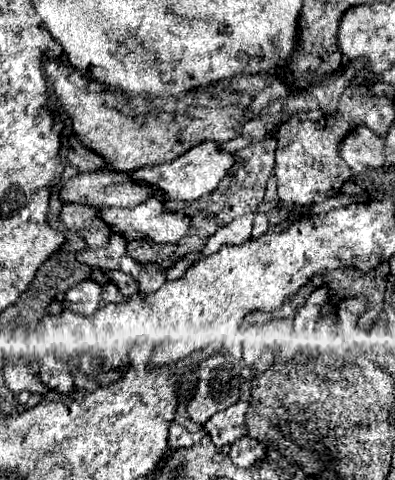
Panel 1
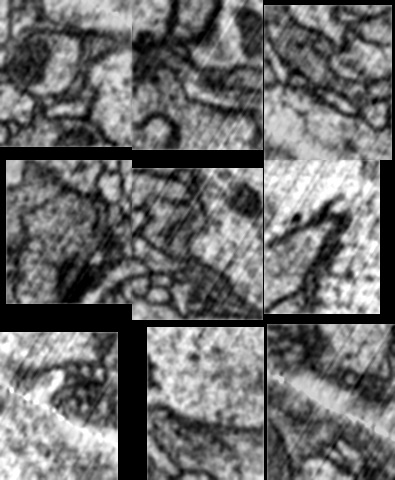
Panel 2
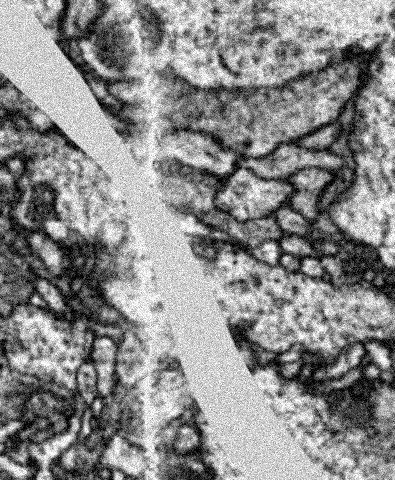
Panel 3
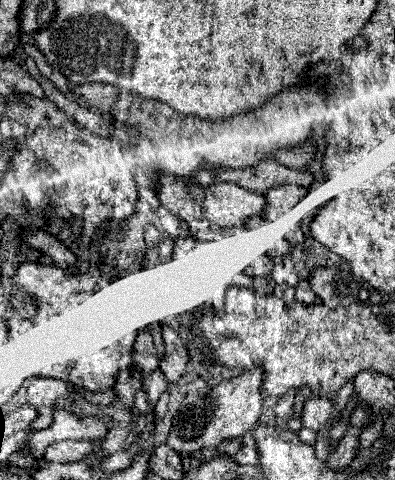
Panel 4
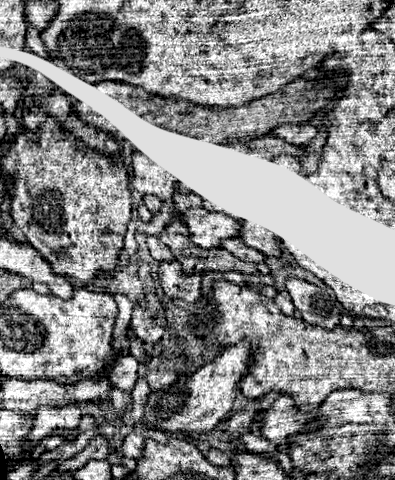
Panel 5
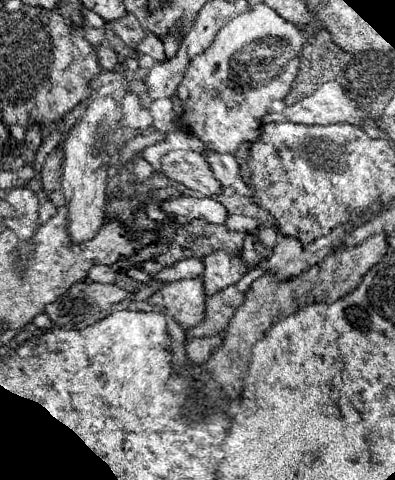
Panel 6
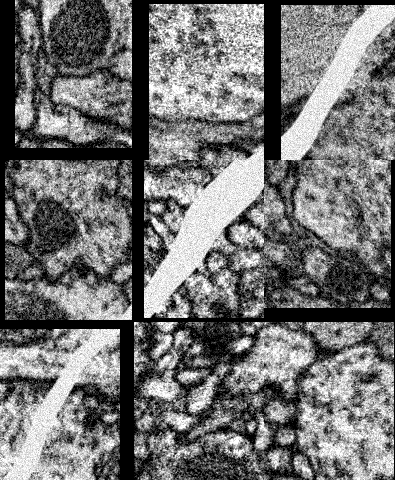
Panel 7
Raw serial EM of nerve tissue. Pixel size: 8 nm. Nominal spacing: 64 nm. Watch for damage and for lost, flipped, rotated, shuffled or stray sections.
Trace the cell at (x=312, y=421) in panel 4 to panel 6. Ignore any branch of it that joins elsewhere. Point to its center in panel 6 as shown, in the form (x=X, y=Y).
(x=22, y=223)

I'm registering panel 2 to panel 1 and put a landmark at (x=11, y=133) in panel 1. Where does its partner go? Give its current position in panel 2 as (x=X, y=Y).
(x=370, y=280)

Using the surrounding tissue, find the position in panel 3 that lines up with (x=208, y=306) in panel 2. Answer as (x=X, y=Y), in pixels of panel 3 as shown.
(x=363, y=281)

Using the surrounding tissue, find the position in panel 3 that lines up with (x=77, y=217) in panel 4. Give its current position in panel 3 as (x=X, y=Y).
(x=63, y=252)

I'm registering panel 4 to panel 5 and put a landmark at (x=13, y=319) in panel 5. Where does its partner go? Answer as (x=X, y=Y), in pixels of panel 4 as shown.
(x=14, y=290)

